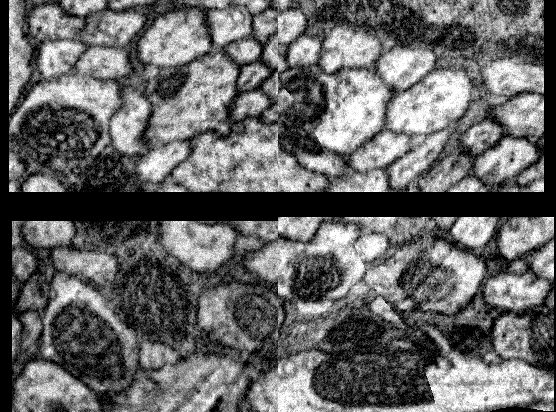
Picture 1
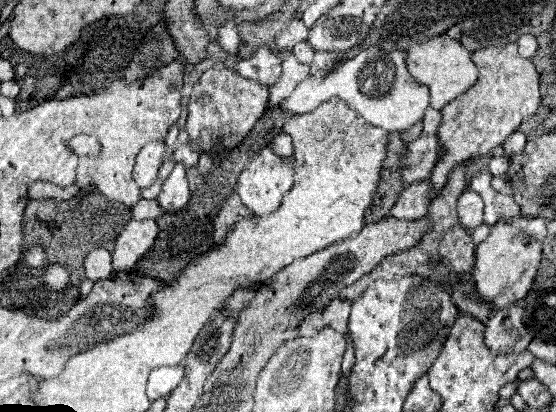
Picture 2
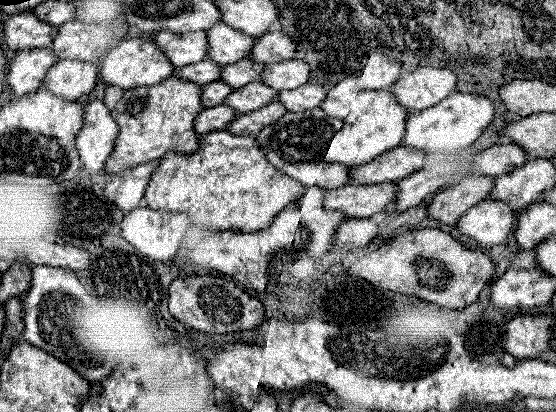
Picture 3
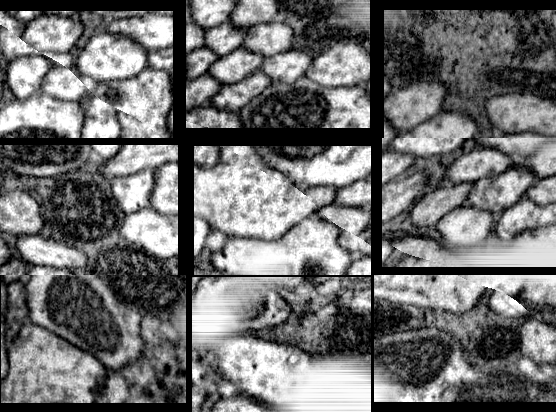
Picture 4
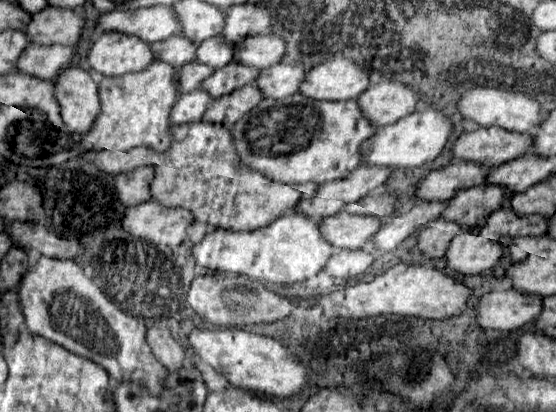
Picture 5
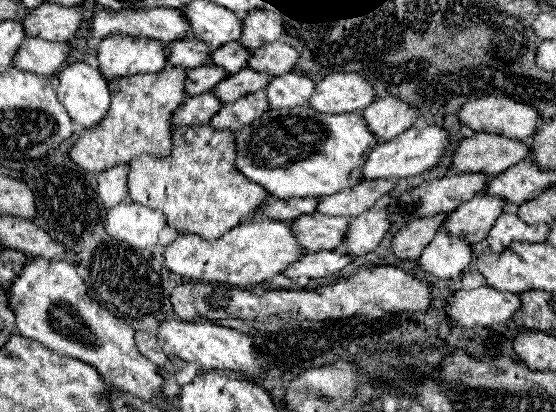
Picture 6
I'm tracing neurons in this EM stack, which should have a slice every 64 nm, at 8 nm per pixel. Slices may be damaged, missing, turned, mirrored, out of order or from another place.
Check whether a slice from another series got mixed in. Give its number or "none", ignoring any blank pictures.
2

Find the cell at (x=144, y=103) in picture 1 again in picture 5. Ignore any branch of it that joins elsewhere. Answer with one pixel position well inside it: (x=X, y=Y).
(x=77, y=96)

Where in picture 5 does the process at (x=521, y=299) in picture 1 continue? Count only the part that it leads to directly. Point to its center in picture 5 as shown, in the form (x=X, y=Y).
(x=506, y=311)

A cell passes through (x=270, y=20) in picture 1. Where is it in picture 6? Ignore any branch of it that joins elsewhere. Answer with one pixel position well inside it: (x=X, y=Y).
(x=234, y=56)

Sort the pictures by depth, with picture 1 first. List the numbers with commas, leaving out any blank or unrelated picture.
1, 3, 4, 5, 6

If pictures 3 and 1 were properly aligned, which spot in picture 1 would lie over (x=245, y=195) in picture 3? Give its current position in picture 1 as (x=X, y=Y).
(x=275, y=187)

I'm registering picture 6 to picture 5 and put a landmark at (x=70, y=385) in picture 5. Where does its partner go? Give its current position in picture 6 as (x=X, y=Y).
(x=59, y=385)

